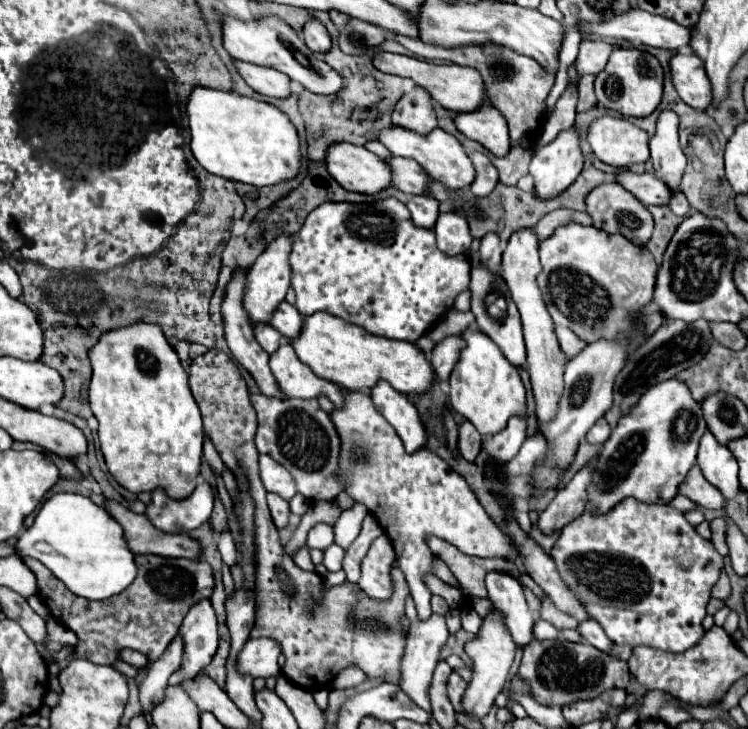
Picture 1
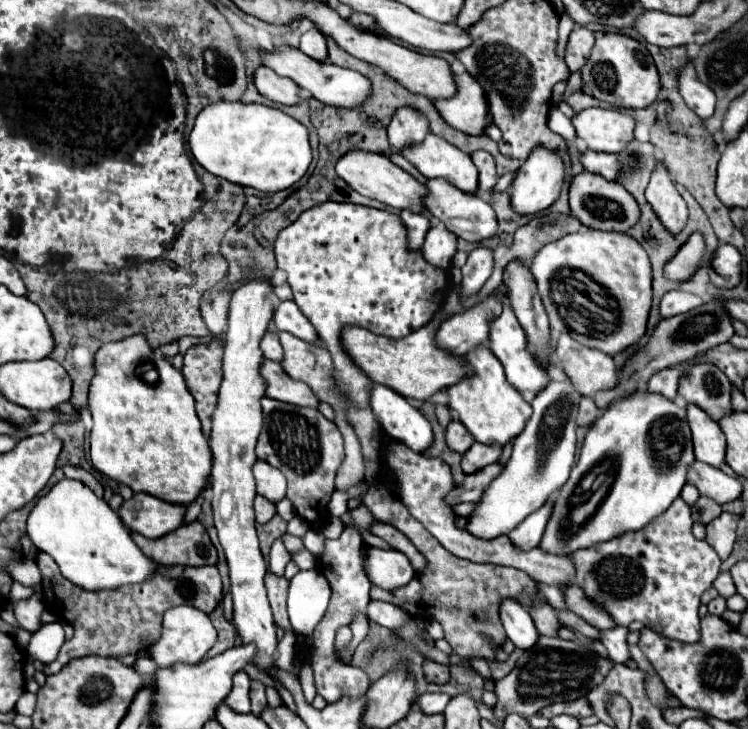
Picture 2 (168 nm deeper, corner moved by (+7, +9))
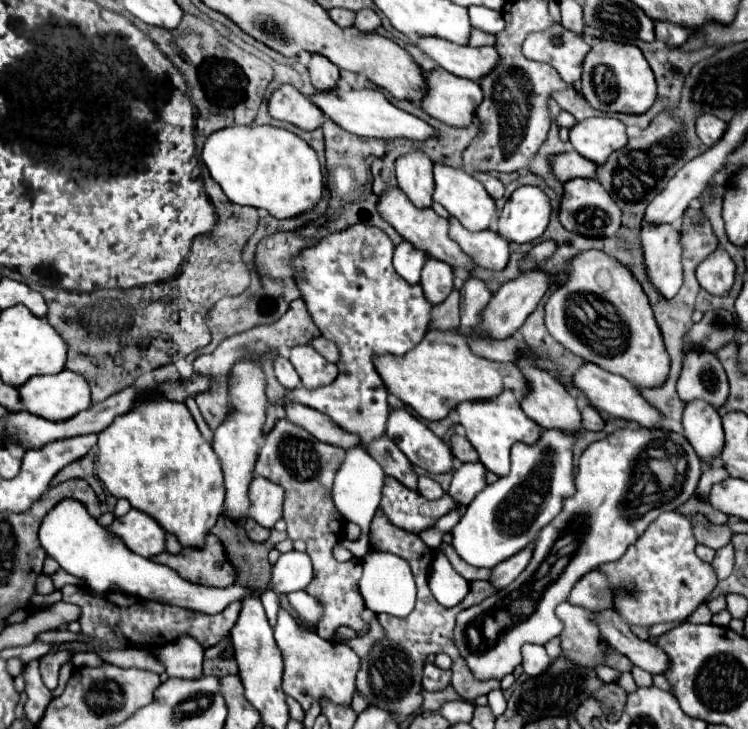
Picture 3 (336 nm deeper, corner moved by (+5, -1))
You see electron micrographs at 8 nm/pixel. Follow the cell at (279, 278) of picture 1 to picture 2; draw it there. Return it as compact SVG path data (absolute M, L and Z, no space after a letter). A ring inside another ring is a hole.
M251 278L241 284L233 296L229 306L229 324L225 336L225 356L223 356L223 384L219 390L219 404L213 414L213 430L211 430L211 452L213 452L213 470L211 470L211 486L213 486L213 514L215 514L215 528L219 532L219 542L227 556L229 564L229 578L231 578L231 594L233 594L233 622L239 630L243 642L253 642L259 650L255 664L265 672L267 666L275 662L275 622L271 616L271 606L267 600L263 576L267 572L265 558L259 550L259 540L255 532L255 512L253 512L253 498L255 498L255 480L251 474L251 466L255 464L255 442L261 432L261 404L259 400L265 396L265 380L259 374L259 366L263 362L263 352L259 348L261 336L265 334L269 322L273 318L273 284L267 278Z

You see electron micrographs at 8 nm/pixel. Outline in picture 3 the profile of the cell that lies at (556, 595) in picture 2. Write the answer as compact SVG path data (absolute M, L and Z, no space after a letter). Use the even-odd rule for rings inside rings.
M563 602L557 606L557 618L565 626L561 632L561 650L567 660L593 672L605 664L609 644L599 632L595 612Z

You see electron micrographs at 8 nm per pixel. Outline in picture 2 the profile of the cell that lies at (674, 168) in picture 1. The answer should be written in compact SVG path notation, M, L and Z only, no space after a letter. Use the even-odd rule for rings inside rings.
M663 160L657 162L645 196L653 206L655 214L659 216L659 220L663 222L663 226L673 234L677 234L687 222L687 204L681 198L679 190L675 188L675 182L671 180Z

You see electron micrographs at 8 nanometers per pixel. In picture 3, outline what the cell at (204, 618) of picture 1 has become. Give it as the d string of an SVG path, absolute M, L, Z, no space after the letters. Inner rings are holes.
M181 636L173 648L161 648L157 660L165 664L169 678L199 678L205 648L191 636Z

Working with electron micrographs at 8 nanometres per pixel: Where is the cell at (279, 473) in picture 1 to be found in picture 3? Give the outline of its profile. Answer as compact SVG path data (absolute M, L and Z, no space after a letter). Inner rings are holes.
M255 478L251 482L251 486L249 486L249 500L251 500L251 508L249 508L247 516L251 520L255 520L257 524L261 524L261 526L271 530L275 526L275 522L283 514L283 488L279 484L273 484L273 482L265 480L265 478Z

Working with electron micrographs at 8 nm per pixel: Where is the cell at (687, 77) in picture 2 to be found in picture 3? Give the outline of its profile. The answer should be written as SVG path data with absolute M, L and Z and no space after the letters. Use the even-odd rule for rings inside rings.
M703 114L697 118L697 134L707 148L711 148L711 144L717 144L721 140L721 136L725 134L725 128L727 124L713 114Z

